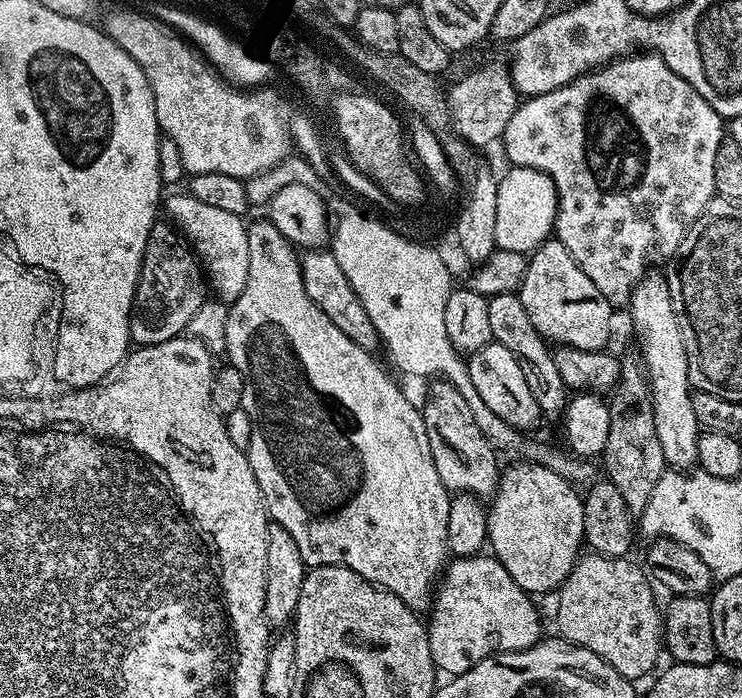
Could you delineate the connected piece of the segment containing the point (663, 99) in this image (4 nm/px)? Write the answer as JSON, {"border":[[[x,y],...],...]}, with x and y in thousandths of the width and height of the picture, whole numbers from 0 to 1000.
{"border":[[[848,77],[837,85],[826,86],[823,92],[815,92],[811,97],[799,97],[788,109],[771,115],[767,120],[759,120],[748,126],[745,132],[737,132],[729,138],[710,139],[693,158],[693,169],[682,175],[682,186],[677,196],[679,218],[685,222],[685,235],[697,241],[718,241],[726,246],[735,246],[747,261],[749,268],[749,324],[747,328],[748,342],[768,358],[774,375],[784,381],[784,393],[811,415],[811,421],[827,438],[845,437],[852,428],[852,418],[860,410],[869,390],[875,388],[873,371],[879,360],[885,355],[896,370],[904,368],[911,354],[919,347],[919,341],[930,330],[930,324],[943,311],[946,301],[965,281],[962,266],[962,232],[966,231],[968,209],[978,198],[978,178],[941,135],[941,129],[930,117],[914,112],[903,95],[892,82],[883,77]]]}

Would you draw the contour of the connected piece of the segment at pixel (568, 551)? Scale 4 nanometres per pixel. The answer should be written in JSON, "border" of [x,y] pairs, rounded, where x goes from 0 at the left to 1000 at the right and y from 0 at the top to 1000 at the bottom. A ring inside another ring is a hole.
{"border":[[[708,662],[686,663],[675,675],[674,689],[660,712],[660,726],[656,729],[658,771],[662,795],[682,811],[682,822],[704,840],[713,851],[722,848],[748,850],[768,822],[779,798],[783,795],[787,772],[787,719],[783,706],[774,693],[763,685],[753,683],[736,668]]]}

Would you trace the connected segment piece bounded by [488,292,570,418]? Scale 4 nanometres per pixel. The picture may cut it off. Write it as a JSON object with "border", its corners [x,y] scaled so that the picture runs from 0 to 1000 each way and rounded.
{"border":[[[683,418],[659,424],[658,443],[664,489],[682,496],[682,501],[687,501],[687,507],[698,513],[704,524],[704,536],[709,536],[709,547],[714,552],[714,560],[720,563],[720,576],[725,576],[729,592],[735,597],[759,597],[760,587],[765,583],[768,557],[760,549],[757,536],[752,536],[752,524],[747,521],[745,500],[740,489],[729,481],[720,461],[714,461],[714,450],[709,450],[709,438],[704,438],[699,423],[695,418]]]}

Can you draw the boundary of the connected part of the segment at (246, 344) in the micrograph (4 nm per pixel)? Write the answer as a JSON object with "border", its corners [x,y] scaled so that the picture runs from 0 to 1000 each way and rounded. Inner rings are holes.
{"border":[[[352,312],[346,321],[333,322],[336,341],[336,391],[332,393],[332,410],[318,431],[307,436],[305,456],[305,490],[302,504],[310,521],[326,539],[329,557],[323,583],[337,593],[337,639],[332,652],[342,673],[342,685],[356,711],[356,726],[361,731],[365,749],[380,754],[391,771],[402,782],[402,794],[407,794],[407,805],[415,814],[429,811],[466,811],[477,817],[477,822],[488,822],[500,837],[509,838],[528,848],[547,868],[562,880],[571,880],[581,872],[585,844],[594,830],[606,792],[602,779],[602,742],[606,735],[606,706],[602,696],[590,685],[590,668],[585,668],[585,650],[580,650],[580,628],[574,628],[574,605],[571,592],[550,574],[550,567],[523,540],[523,533],[505,516],[503,506],[495,499],[482,496],[418,433],[418,421],[412,421],[407,393],[404,391],[406,368],[400,357],[369,324],[367,317]]]}

